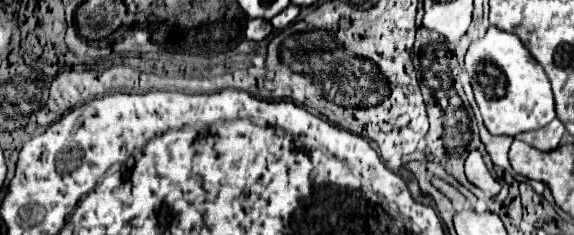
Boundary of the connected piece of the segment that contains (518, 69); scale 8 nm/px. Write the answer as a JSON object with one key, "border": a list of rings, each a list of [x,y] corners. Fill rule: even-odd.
{"border":[[[490,26],[484,38],[470,44],[466,52],[466,72],[472,78],[474,96],[490,134],[516,136],[538,130],[556,118],[550,80],[518,36]]]}

